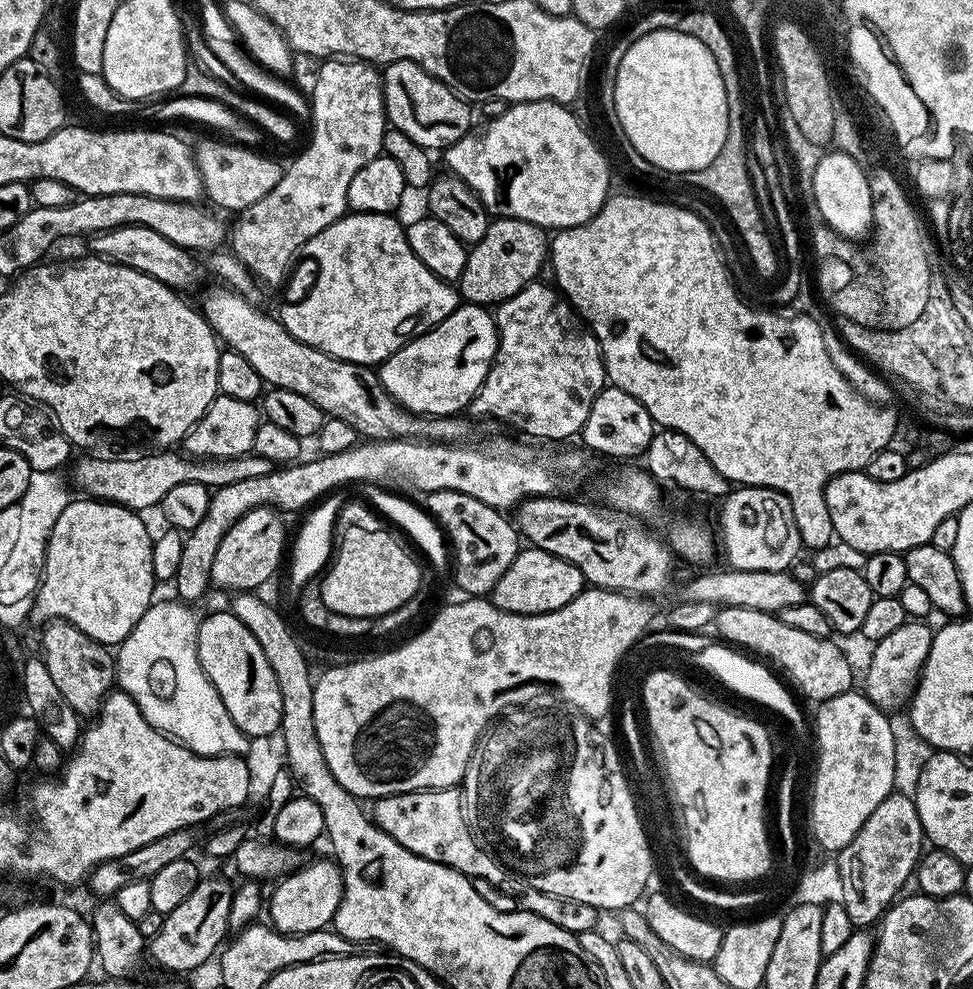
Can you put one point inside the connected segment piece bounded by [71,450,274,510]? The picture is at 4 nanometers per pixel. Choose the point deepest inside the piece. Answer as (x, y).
(137, 484)

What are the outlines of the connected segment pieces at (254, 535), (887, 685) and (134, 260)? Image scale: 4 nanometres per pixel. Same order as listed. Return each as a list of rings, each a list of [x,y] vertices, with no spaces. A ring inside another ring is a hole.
[[[255,508],[247,512],[222,538],[218,554],[214,554],[212,584],[225,588],[228,594],[260,590],[260,587],[280,568],[280,559],[285,559],[284,520],[275,508]]]
[[[909,619],[890,638],[882,638],[875,641],[872,657],[868,660],[868,673],[864,676],[862,691],[868,697],[869,702],[881,710],[888,708],[903,709],[909,703],[910,697],[920,679],[920,671],[924,668],[926,658],[930,654],[933,625],[921,622],[919,619]]]
[[[131,224],[114,230],[99,232],[91,237],[91,251],[104,260],[112,260],[115,264],[124,264],[148,276],[153,276],[168,288],[185,290],[192,288],[202,277],[201,261],[189,249],[180,248],[174,242],[162,238],[162,234],[150,230],[146,226]],[[192,256],[195,256],[192,257]]]

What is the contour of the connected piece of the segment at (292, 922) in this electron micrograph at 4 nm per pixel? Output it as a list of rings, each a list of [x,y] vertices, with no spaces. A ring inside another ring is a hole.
[[[328,860],[305,863],[299,870],[289,872],[277,883],[273,897],[266,901],[267,919],[276,931],[284,932],[287,936],[301,936],[331,925],[342,902],[344,874],[339,864]]]

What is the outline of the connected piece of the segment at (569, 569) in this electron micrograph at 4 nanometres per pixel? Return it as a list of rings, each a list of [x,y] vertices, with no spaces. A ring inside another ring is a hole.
[[[524,546],[514,558],[510,570],[506,570],[502,578],[498,578],[494,590],[490,593],[490,599],[494,606],[498,606],[504,612],[537,616],[566,606],[579,592],[583,592],[585,587],[586,581],[578,566],[554,554],[546,554],[546,550]]]

